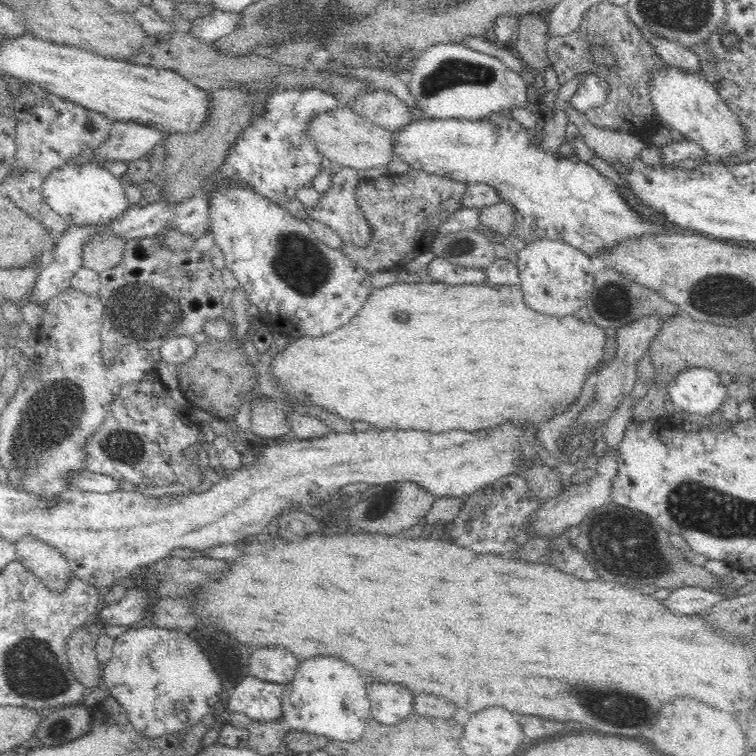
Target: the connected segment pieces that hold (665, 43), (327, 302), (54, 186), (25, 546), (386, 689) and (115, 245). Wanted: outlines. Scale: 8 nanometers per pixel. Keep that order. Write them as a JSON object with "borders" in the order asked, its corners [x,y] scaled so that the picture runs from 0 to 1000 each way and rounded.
{"borders":[[[[853,42],[853,48],[858,50],[858,57],[864,61],[865,70],[870,70],[870,75],[878,83],[894,87],[906,95],[927,97],[927,81],[925,75],[921,71],[915,71],[909,62],[902,61],[893,53],[872,50],[856,42]]],[[[283,233],[272,234],[266,238],[266,251],[274,254],[276,259],[276,290],[279,294],[278,306],[282,308],[284,315],[284,323],[288,324],[294,333],[298,336],[298,353],[303,356],[310,366],[315,370],[316,378],[325,385],[331,402],[337,402],[341,406],[340,421],[352,429],[356,438],[362,440],[381,439],[386,442],[388,447],[405,443],[410,446],[422,446],[437,442],[447,434],[460,429],[471,414],[481,405],[487,390],[491,388],[492,370],[489,369],[491,362],[481,354],[478,354],[471,349],[470,340],[458,339],[450,329],[437,328],[433,323],[429,323],[413,304],[410,294],[394,290],[394,287],[384,283],[384,280],[373,272],[373,270],[360,267],[360,265],[343,258],[339,253],[320,247],[317,242],[302,237],[291,237],[286,239]]],[[[94,213],[79,218],[58,237],[54,250],[61,270],[81,286],[85,294],[95,298],[147,295],[172,274],[163,243],[138,220],[130,220],[124,214],[102,217]]],[[[37,709],[21,718],[21,741],[44,757],[58,775],[79,786],[93,770],[91,743],[77,726]]],[[[489,905],[487,907],[491,950],[507,959],[522,959],[548,939],[548,921],[529,905]]],[[[130,307],[110,328],[111,353],[132,362],[159,349],[168,317],[147,307]]]]}

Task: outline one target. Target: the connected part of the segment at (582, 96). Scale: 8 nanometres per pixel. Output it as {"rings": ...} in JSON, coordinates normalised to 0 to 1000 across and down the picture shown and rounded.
{"rings":[[[780,97],[769,106],[755,130],[755,136],[762,147],[775,151],[783,143],[796,140],[804,124],[807,124],[807,115],[800,101],[794,97]]]}

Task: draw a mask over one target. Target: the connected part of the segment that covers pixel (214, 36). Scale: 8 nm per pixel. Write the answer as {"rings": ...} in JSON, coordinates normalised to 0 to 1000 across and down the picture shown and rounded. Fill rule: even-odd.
{"rings":[[[283,12],[265,24],[251,21],[255,30],[254,45],[266,54],[283,57],[296,48],[304,46],[319,32],[320,21],[313,16]]]}

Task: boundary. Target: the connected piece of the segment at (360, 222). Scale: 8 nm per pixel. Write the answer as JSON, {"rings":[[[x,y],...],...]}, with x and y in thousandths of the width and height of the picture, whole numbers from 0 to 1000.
{"rings":[[[451,221],[451,224],[444,229],[439,230],[438,233],[438,246],[435,250],[429,254],[423,255],[423,269],[421,269],[415,274],[406,274],[406,283],[410,292],[421,292],[429,295],[431,299],[435,299],[450,312],[454,320],[458,324],[466,324],[472,328],[474,335],[478,335],[483,325],[489,320],[491,316],[491,302],[488,300],[487,292],[481,286],[479,278],[472,271],[472,262],[471,262],[471,247],[472,243],[478,239],[476,228],[471,224],[463,221]]]}

